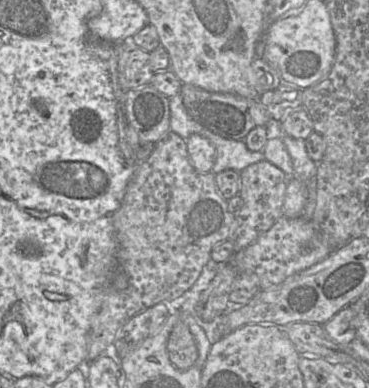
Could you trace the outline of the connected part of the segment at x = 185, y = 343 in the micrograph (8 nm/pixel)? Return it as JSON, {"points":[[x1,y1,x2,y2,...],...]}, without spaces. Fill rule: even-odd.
{"points":[[179,321,172,329,167,350,171,363,178,370,188,370,197,361,198,347,195,338,183,321]]}

